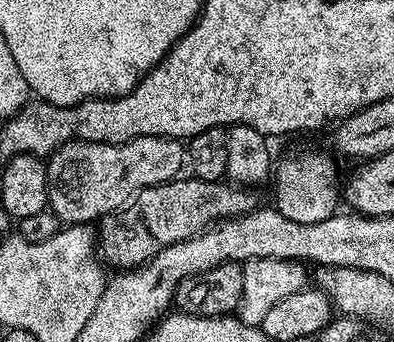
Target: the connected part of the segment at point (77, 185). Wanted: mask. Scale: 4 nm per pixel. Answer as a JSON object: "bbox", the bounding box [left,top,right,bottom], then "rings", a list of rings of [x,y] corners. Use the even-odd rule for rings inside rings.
{"bbox":[46,137,185,225],"rings":[[[137,137],[124,143],[72,139],[46,160],[49,210],[63,225],[91,225],[110,211],[126,207],[146,187],[169,183],[185,167],[185,147],[169,137]]]}

